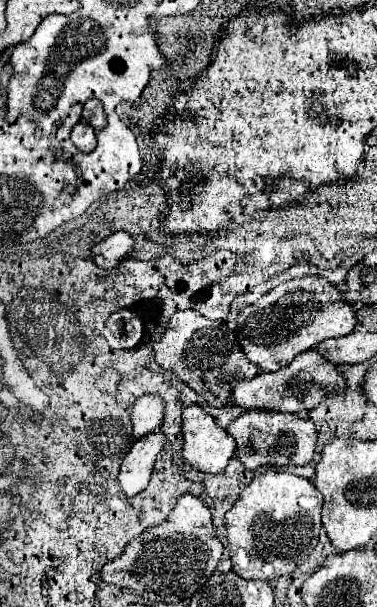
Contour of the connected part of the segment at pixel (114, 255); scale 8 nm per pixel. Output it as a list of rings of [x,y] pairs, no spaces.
[[[118,231],[92,249],[92,259],[102,269],[114,269],[122,259],[130,257],[132,251],[134,239],[126,231]]]

